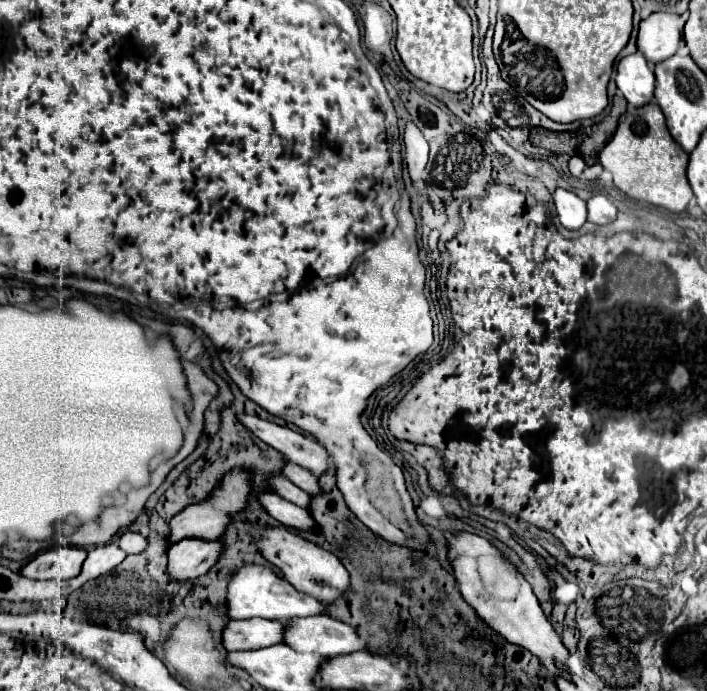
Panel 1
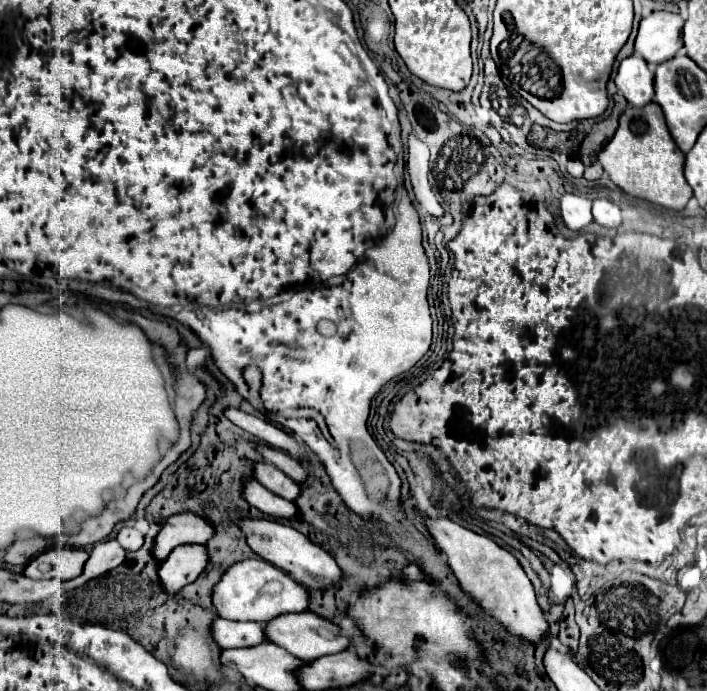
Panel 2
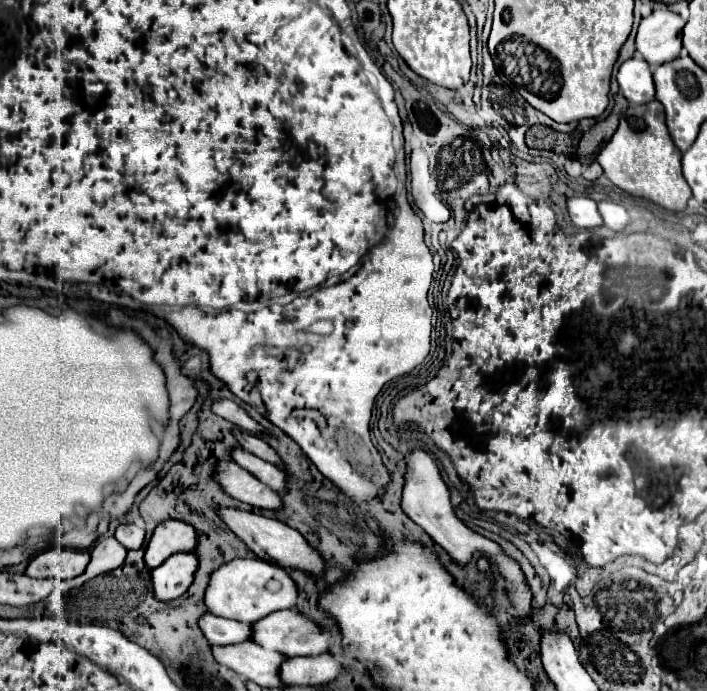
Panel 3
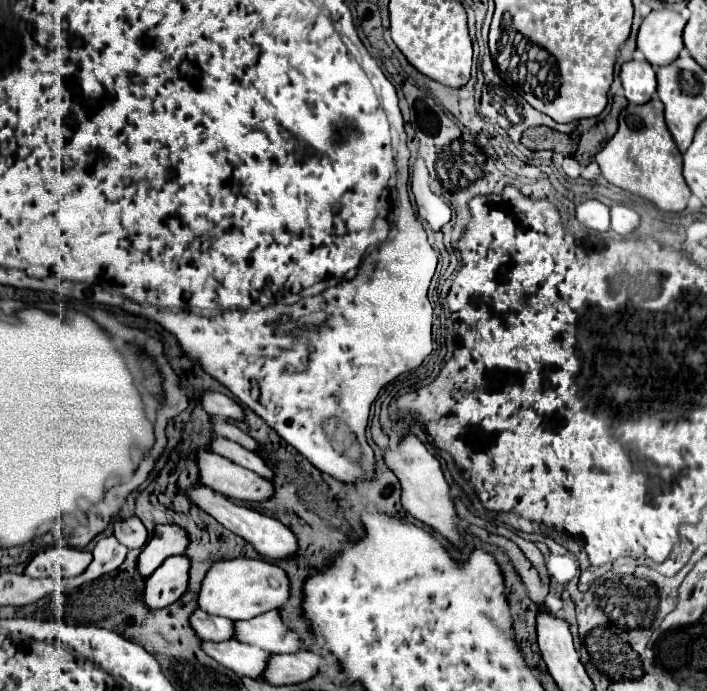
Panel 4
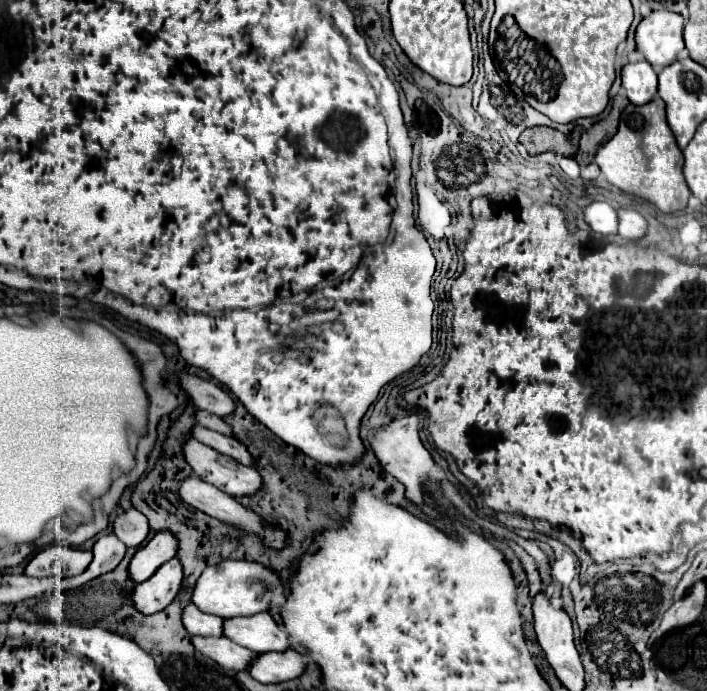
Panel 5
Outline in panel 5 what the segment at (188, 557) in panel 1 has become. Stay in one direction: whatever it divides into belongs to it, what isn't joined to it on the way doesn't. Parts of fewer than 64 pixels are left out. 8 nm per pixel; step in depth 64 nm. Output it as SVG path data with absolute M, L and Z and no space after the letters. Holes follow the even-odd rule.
M178 558L168 560L152 578L142 584L136 584L132 594L132 604L142 614L154 614L164 610L174 596L178 594L182 584L182 564Z

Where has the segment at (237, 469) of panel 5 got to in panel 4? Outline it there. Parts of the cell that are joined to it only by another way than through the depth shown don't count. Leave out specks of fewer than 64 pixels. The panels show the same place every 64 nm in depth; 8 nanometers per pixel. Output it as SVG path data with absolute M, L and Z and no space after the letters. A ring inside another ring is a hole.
M206 448L196 450L196 464L200 470L200 482L228 498L260 502L272 496L272 484L268 480Z

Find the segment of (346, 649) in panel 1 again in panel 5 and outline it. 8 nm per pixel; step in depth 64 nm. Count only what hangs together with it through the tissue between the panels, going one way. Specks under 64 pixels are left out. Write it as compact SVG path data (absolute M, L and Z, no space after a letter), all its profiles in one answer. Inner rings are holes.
M268 612L224 620L224 636L254 652L282 652L288 648L288 632Z

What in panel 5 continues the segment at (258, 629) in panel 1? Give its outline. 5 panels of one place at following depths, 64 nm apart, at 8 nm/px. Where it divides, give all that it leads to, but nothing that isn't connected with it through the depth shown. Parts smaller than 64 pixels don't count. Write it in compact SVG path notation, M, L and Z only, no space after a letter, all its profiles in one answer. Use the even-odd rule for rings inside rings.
M194 604L184 606L182 624L192 636L222 636L222 618L204 614Z

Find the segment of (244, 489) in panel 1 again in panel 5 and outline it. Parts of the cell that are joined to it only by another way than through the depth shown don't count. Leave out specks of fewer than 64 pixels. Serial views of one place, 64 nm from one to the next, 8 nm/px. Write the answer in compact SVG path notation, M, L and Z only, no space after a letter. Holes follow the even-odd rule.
M164 530L158 532L146 546L138 548L138 552L130 560L130 578L134 582L144 582L148 580L162 564L166 564L170 558L176 556L178 550L178 540L174 538L172 532Z

